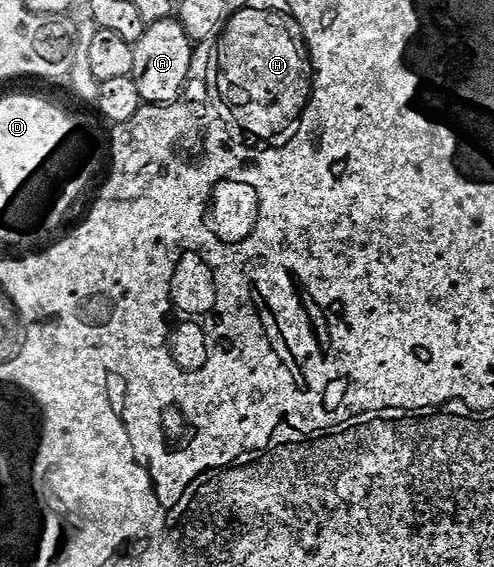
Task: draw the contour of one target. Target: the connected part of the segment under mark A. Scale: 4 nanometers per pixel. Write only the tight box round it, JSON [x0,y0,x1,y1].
[133,19,193,105]

